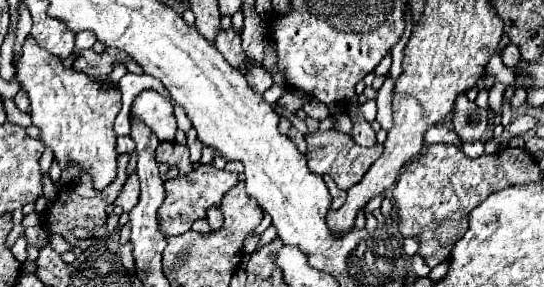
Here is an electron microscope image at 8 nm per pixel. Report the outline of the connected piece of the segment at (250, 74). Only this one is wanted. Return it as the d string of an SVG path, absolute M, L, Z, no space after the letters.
M248 58L248 70L246 70L246 80L248 80L248 86L254 90L254 92L264 92L268 90L274 82L272 82L272 76L270 72L264 68L264 66L258 66L254 60Z

